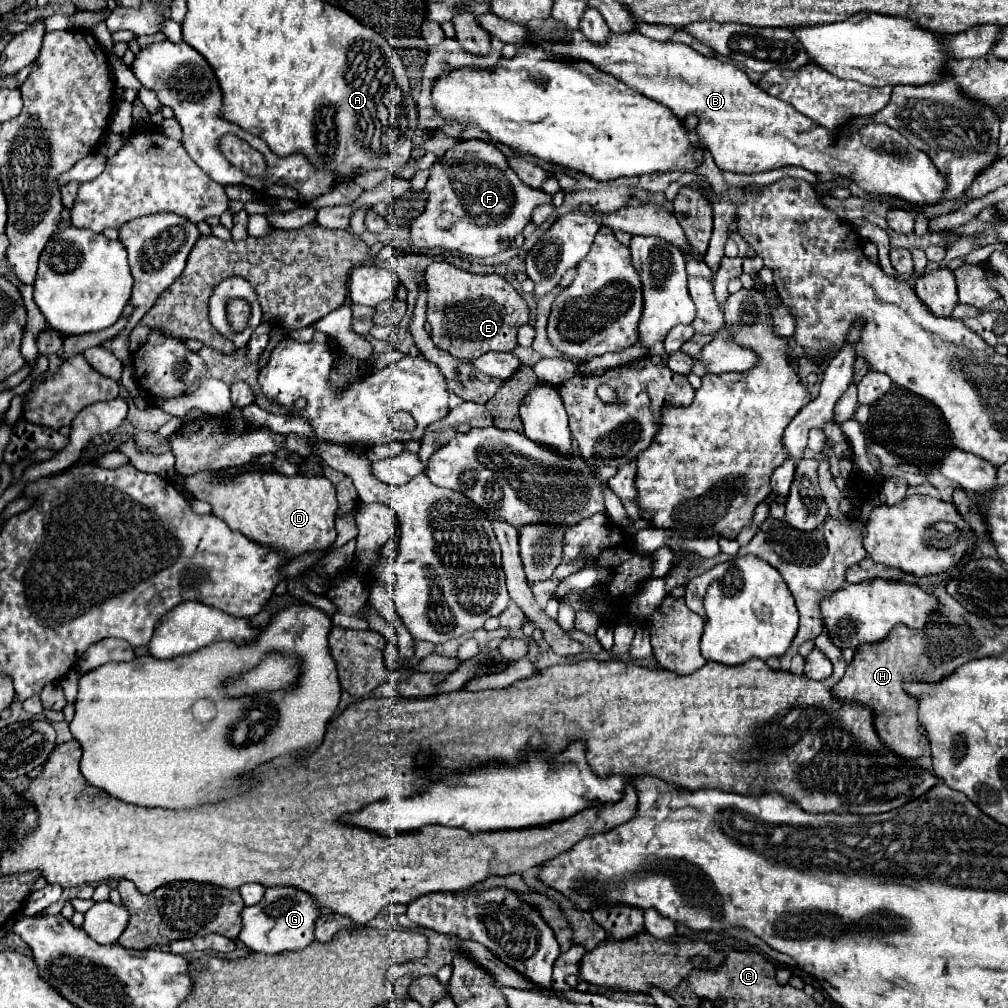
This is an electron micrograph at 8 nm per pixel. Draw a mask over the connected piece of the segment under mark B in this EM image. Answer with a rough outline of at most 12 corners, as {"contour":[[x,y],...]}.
{"contour":[[640,32],[534,44],[698,116],[720,170],[802,166],[940,204],[944,178],[886,124],[838,136],[734,64]]}

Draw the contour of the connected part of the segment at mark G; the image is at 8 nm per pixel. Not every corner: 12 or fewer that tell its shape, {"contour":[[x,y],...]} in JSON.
{"contour":[[290,886],[242,910],[238,938],[262,954],[314,942],[320,904]]}

